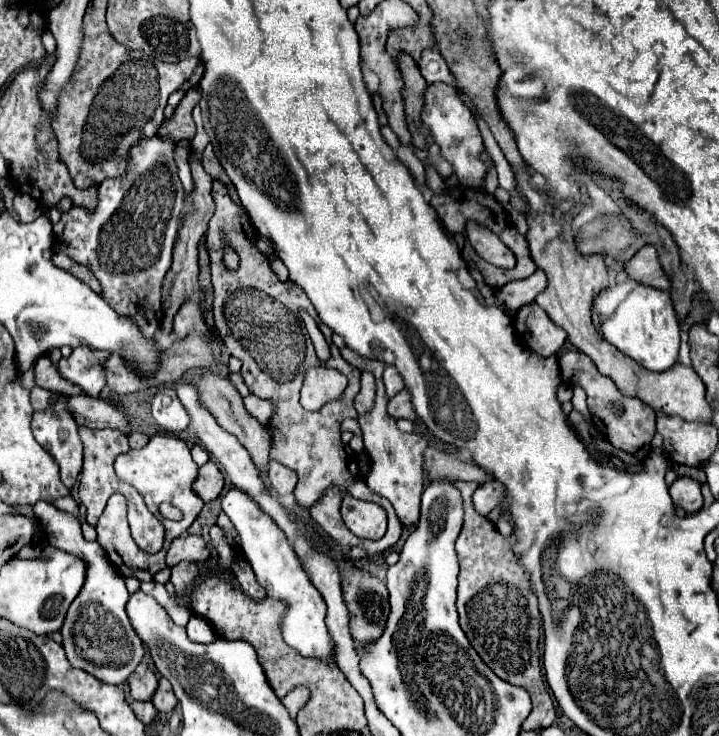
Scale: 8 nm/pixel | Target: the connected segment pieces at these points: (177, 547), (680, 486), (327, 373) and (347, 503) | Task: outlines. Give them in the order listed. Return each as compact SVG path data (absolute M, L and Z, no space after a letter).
M191 534L175 538L171 548L167 550L167 566L175 566L177 562L185 560L206 565L209 558L211 552L205 540L201 536L191 536Z
M681 476L675 480L669 488L669 494L675 504L679 504L687 514L693 514L701 510L703 496L701 496L701 484L697 480L691 480L689 476Z
M309 368L301 388L301 406L305 410L319 410L323 404L339 399L348 380L333 368Z
M347 494L341 502L341 514L345 526L359 538L379 540L387 530L387 514L375 502L357 500Z

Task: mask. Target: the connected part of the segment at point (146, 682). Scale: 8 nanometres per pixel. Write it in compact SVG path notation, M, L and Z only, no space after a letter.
M145 670L145 674L131 674L127 682L133 700L151 700L157 690L157 676L151 670Z

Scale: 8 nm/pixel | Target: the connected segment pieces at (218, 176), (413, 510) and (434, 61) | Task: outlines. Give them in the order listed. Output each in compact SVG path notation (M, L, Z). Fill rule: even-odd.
M207 144L207 148L203 150L201 164L203 164L205 172L207 172L211 178L215 178L215 180L221 180L223 184L227 184L227 186L229 186L229 192L231 192L231 198L233 198L235 202L239 202L239 198L237 198L237 192L235 192L235 188L233 188L233 184L231 184L229 176L225 174L225 170L221 168L219 160L215 158L215 154L213 154L213 146L211 146L211 144Z
M341 348L341 356L357 366L359 370L367 370L375 376L375 402L371 408L371 414L359 416L359 424L363 430L363 442L365 442L365 450L369 452L369 456L373 456L373 464L371 464L371 472L367 474L367 484L373 492L385 496L399 520L405 526L411 526L419 520L419 502L421 502L421 492L423 492L423 450L427 448L427 440L423 436L417 434L403 434L397 426L395 426L395 418L391 418L387 414L387 402L389 396L385 394L385 386L383 386L383 362L373 362L367 358L361 358L359 354L353 354L349 348Z
M427 48L427 50L421 54L419 70L421 70L423 78L427 80L427 84L445 82L445 84L455 86L455 78L453 78L453 74L449 72L449 68L447 68L447 64L445 64L445 60L441 58L441 54L439 54L437 48Z

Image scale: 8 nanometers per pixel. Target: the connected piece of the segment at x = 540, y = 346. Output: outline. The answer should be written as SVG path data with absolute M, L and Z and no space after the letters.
M535 302L517 310L513 316L513 326L519 340L523 340L529 350L541 354L543 358L557 354L567 338L565 330L555 326Z

